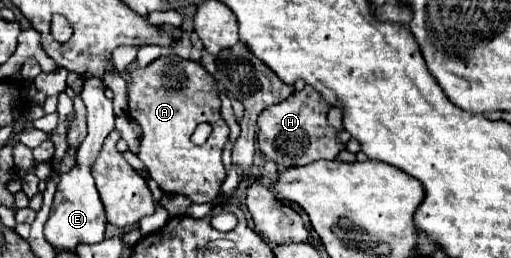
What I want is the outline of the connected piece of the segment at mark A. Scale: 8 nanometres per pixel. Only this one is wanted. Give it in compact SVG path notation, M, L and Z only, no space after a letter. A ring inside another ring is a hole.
M167 56L153 60L145 68L133 62L131 70L125 70L131 78L127 84L127 112L143 130L137 156L149 170L149 176L165 194L183 194L195 204L203 204L211 202L219 194L219 188L225 180L221 152L229 138L229 126L219 116L221 90L215 78L199 62L187 66L195 68L195 76L185 72L185 64L181 64L181 60ZM199 122L209 122L213 126L213 132L203 146L191 142L191 134Z

